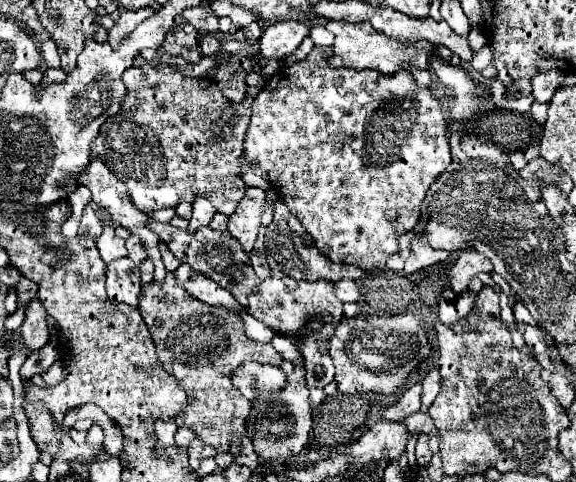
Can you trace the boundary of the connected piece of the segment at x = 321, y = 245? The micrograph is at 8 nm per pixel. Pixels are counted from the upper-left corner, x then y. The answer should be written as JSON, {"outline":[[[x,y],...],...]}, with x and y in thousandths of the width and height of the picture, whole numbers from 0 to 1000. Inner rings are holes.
{"outline":[[[545,95],[540,114],[519,131],[509,135],[491,135],[467,168],[464,176],[450,189],[446,205],[439,210],[439,239],[436,239],[436,255],[432,268],[425,276],[425,293],[422,293],[422,322],[443,338],[446,346],[453,346],[464,363],[467,376],[474,384],[474,392],[481,396],[481,405],[491,413],[491,421],[502,429],[502,438],[523,459],[523,467],[540,483],[540,492],[547,496],[550,517],[557,517],[557,525],[564,525],[564,533],[571,533],[578,546],[595,546],[595,550],[620,550],[627,558],[641,558],[651,546],[668,550],[668,541],[693,521],[689,508],[689,492],[714,479],[720,471],[720,463],[727,459],[727,429],[731,417],[738,409],[738,396],[745,392],[745,384],[759,371],[759,363],[766,363],[776,342],[783,338],[783,317],[780,317],[780,288],[776,288],[776,255],[769,243],[769,230],[762,226],[759,205],[748,197],[748,189],[731,185],[717,156],[710,147],[693,147],[682,160],[661,160],[655,147],[616,147],[616,143],[578,143],[571,135],[569,120],[576,112],[576,98],[564,100]],[[682,434],[689,438],[689,454],[675,459],[668,450],[668,442]]]}

